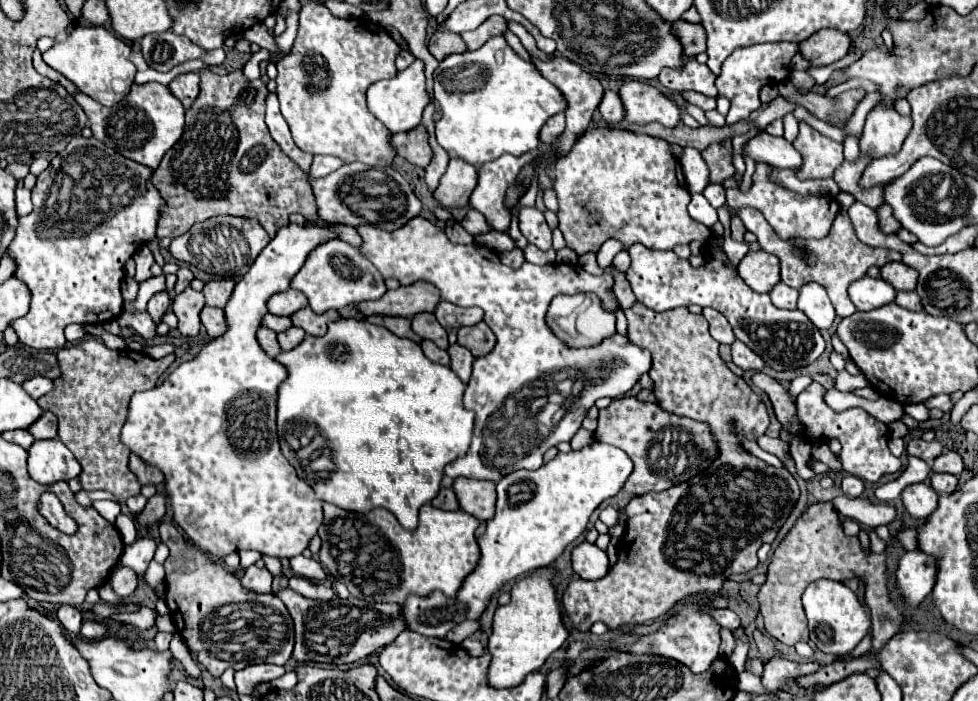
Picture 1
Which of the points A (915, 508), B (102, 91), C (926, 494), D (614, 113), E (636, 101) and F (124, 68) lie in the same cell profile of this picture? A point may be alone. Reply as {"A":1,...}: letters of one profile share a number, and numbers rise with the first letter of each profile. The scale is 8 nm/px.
{"A":1,"B":2,"C":1,"D":3,"E":4,"F":2}

